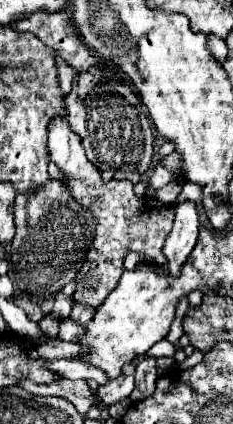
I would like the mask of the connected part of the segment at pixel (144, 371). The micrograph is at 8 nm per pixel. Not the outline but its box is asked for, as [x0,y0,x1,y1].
[130,356,158,402]

